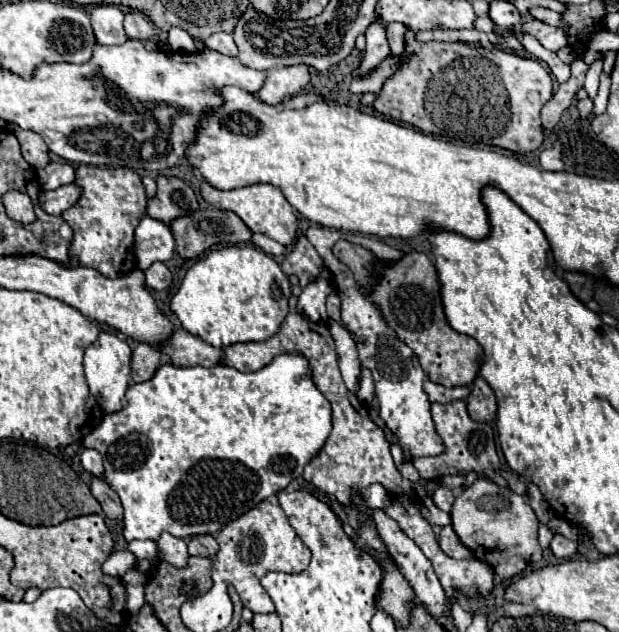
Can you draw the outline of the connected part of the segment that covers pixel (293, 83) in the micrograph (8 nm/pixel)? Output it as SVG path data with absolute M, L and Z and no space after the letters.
M306 65L270 69L264 87L258 91L258 97L268 105L278 105L300 93L308 85L308 81L310 81L310 73Z

